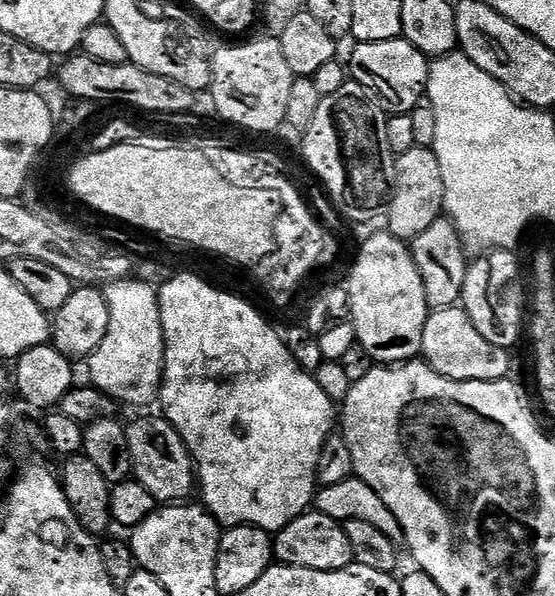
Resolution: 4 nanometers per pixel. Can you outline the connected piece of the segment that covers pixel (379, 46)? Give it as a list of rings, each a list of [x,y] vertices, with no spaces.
[[[405,39],[390,40],[389,42],[369,42],[368,44],[356,43],[349,60],[349,76],[354,83],[365,86],[369,94],[379,99],[384,109],[391,114],[409,114],[417,106],[419,100],[427,95],[427,79],[431,73],[431,64],[428,57],[421,54],[412,44]]]

